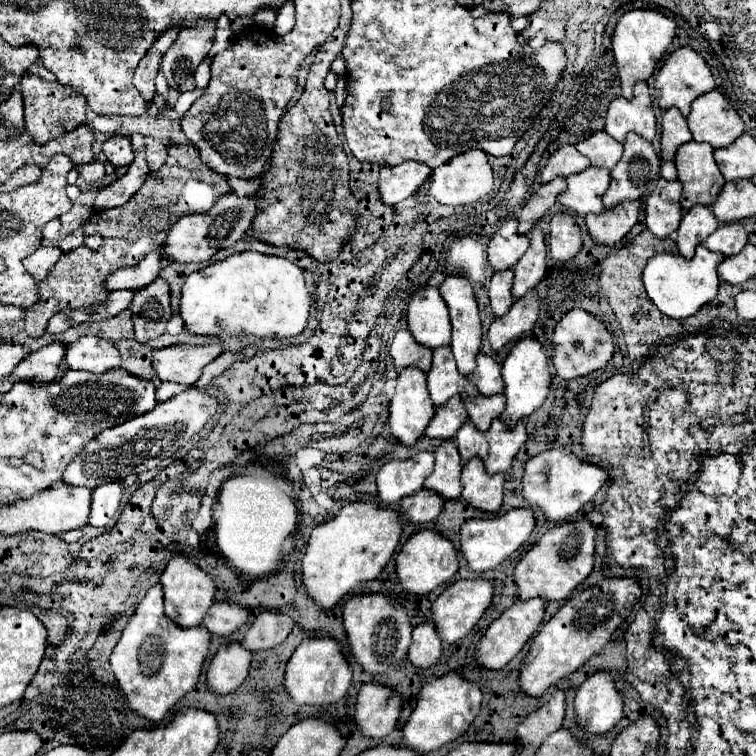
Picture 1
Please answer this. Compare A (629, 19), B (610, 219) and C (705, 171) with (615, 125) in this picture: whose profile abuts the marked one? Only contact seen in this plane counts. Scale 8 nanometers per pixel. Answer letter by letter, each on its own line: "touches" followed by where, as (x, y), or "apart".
A: touches (632, 90)
B: apart
C: apart

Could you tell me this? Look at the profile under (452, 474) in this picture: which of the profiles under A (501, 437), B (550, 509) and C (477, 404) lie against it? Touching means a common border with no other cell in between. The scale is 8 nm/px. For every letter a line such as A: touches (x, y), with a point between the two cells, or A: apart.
A: apart
B: apart
C: apart

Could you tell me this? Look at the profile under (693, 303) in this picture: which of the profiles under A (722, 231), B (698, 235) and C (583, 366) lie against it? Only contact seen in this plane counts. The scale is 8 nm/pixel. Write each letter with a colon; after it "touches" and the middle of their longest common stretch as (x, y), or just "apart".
A: touches (713, 251)
B: touches (693, 254)
C: apart

